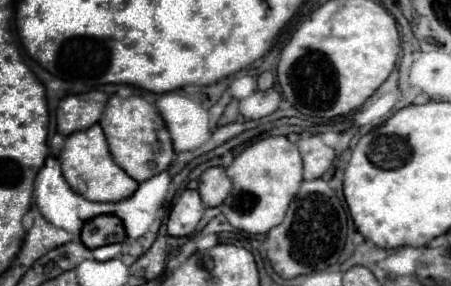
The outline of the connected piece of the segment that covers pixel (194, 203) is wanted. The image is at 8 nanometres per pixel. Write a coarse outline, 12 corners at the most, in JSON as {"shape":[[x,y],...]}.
{"shape":[[184,190],[168,218],[168,234],[190,236],[204,208],[196,190]]}

